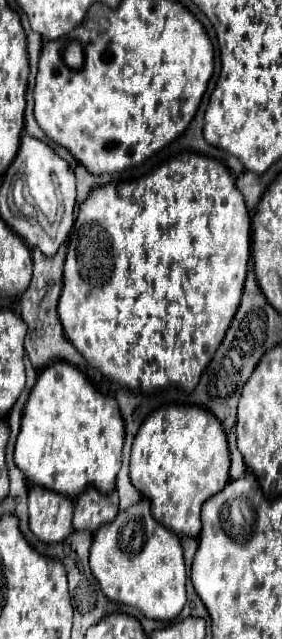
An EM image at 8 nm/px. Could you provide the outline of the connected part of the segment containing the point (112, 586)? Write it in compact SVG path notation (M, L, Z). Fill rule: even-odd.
M141 499L127 511L119 511L113 523L101 527L93 535L89 567L109 601L131 605L147 619L171 621L181 613L187 601L181 541L175 533L155 521L147 499Z

